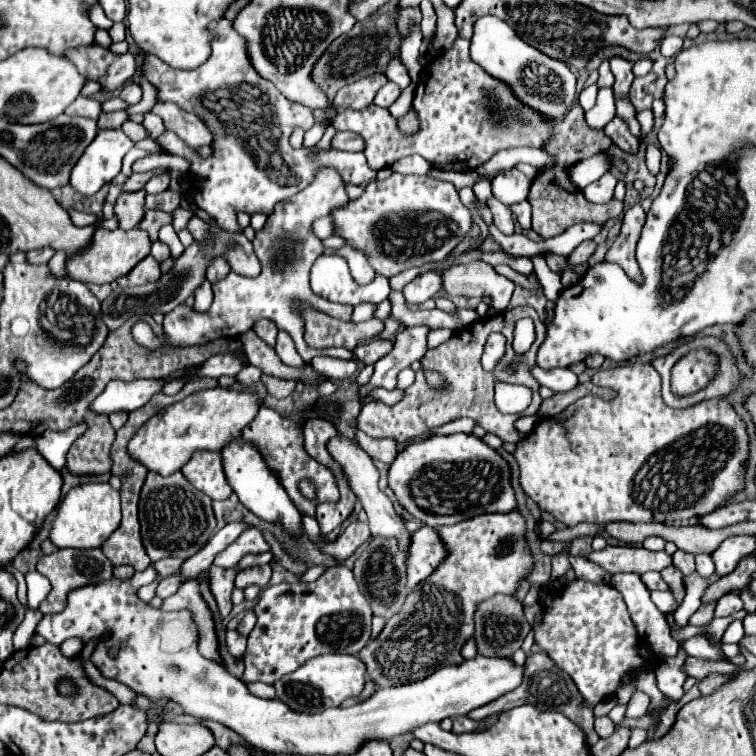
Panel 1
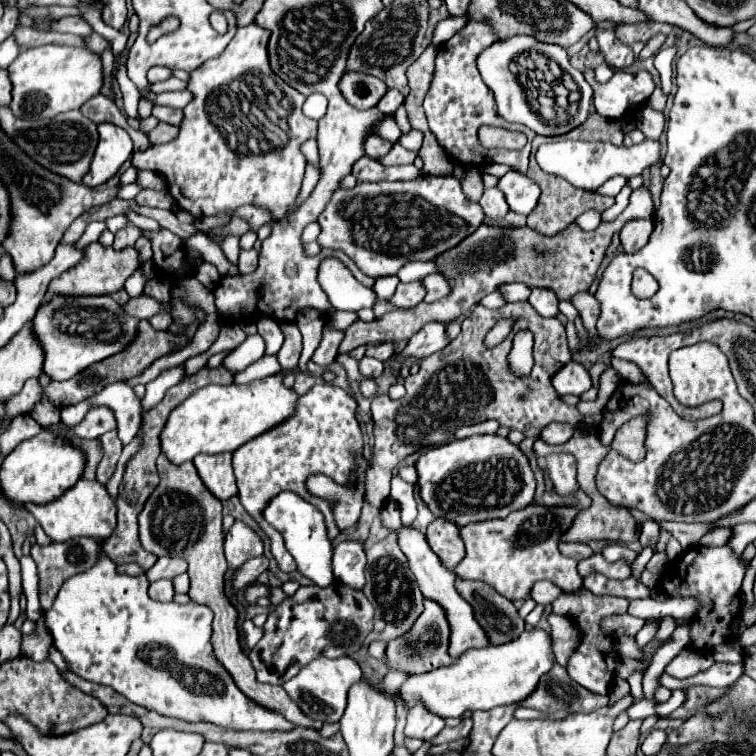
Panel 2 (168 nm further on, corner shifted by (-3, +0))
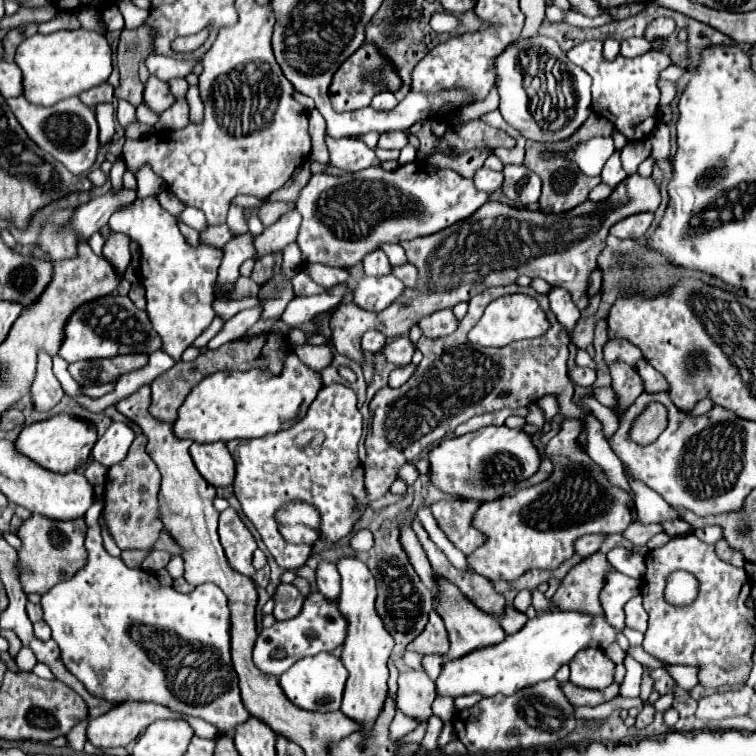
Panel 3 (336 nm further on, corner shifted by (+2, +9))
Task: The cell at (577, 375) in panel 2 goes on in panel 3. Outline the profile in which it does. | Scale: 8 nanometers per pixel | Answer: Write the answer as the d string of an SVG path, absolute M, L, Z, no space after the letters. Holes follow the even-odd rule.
M575 367L575 369L571 371L571 379L573 379L577 385L581 385L581 387L591 387L591 385L595 383L595 377L597 377L597 373L595 373L593 369Z

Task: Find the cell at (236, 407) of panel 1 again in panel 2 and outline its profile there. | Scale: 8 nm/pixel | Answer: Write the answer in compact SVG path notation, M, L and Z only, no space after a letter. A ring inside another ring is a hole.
M280 374L254 380L244 386L204 386L170 412L160 432L162 454L172 464L182 464L202 452L234 452L238 446L256 438L260 432L280 424L280 420L286 420L292 414L296 400L298 396L294 390L282 386Z

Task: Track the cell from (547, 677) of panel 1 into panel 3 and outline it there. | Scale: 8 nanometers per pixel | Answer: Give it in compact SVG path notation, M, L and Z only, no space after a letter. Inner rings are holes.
M571 681L567 683L561 683L563 687L563 693L567 695L567 699L575 705L575 707L581 707L581 705L587 705L587 707L597 707L605 701L611 701L615 697L615 683L603 691L593 691L593 689L581 689L581 687L575 687Z

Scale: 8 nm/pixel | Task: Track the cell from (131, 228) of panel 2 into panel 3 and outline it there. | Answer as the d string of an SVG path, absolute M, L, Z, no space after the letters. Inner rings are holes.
M111 233L109 241L103 247L103 257L113 265L113 269L117 271L119 277L123 277L131 255L129 255L129 241L127 235L119 235L119 233Z

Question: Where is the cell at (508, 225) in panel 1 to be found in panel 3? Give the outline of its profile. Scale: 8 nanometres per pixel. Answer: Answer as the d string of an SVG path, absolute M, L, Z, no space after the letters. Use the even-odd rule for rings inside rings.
M481 167L475 171L473 181L475 181L475 187L479 187L479 191L495 191L503 183L503 173Z

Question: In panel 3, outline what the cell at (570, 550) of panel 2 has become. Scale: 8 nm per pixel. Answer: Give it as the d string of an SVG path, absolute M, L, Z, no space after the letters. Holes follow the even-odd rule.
M605 533L585 535L585 537L581 537L581 539L577 539L577 541L575 541L575 551L577 551L577 555L581 555L581 557L593 555L593 553L597 553L597 551L599 551L599 547L601 547L601 543L603 543L605 539L607 539L607 535L605 535Z

